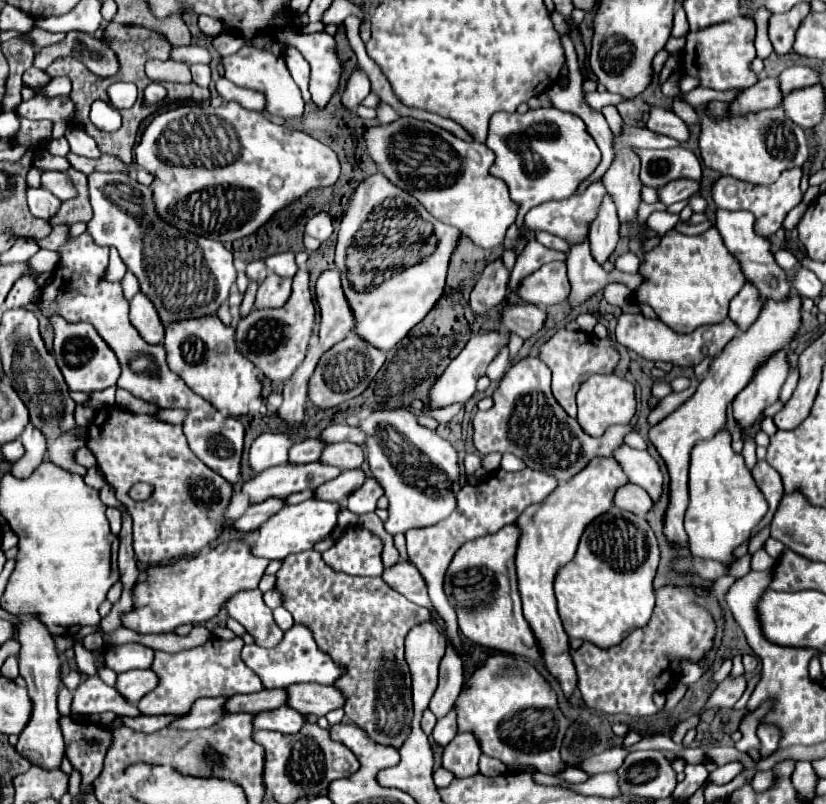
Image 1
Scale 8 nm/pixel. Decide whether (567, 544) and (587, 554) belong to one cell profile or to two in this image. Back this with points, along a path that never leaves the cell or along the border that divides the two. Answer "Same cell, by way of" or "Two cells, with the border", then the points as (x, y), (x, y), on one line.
Two cells, with the border (557, 600), (554, 591), (554, 581), (558, 571), (564, 565), (570, 563), (576, 556), (580, 539), (586, 527), (594, 519), (607, 513), (613, 506)

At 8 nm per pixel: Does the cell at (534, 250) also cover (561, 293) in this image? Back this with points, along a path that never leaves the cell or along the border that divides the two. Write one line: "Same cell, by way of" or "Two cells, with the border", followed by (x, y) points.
Two cells, with the border (517, 292), (519, 284), (527, 276), (532, 275), (534, 271), (539, 271), (542, 265), (552, 261), (566, 260)

